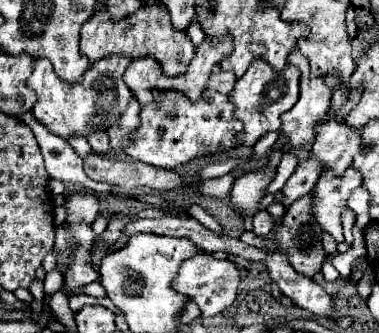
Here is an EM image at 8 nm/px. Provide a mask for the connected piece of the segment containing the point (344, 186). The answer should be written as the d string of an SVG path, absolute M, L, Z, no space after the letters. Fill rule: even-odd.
M348 167L342 177L336 177L332 171L322 173L316 187L312 189L314 193L312 215L320 223L320 227L334 237L336 243L344 241L342 213L346 211L348 197L360 185L362 185L360 173Z

